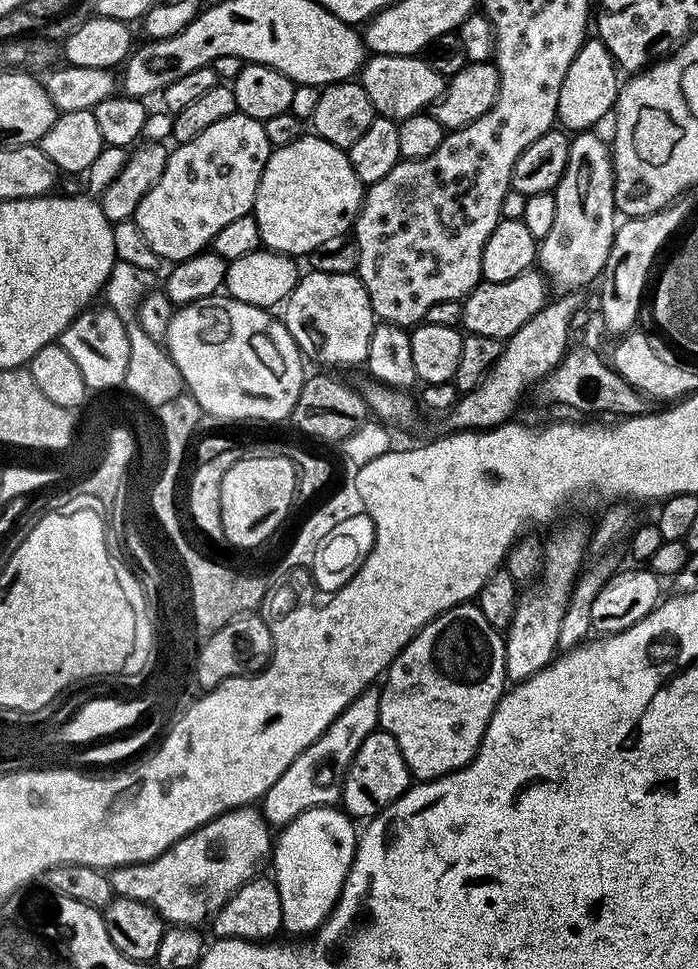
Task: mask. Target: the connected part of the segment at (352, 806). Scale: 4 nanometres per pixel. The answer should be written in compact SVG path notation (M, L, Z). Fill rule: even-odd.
M383 730L374 731L366 738L366 742L362 742L362 746L358 746L358 754L354 754L354 762L350 762L344 779L342 808L348 816L367 822L386 810L386 806L402 798L413 780L406 766L406 758L402 758L402 750L398 750L398 742L394 742L394 738Z

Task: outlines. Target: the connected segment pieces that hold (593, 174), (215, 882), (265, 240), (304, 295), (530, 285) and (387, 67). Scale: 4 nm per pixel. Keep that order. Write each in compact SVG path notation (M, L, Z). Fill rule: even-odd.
M589 130L571 137L566 170L554 189L556 210L552 216L552 226L538 244L539 263L544 263L543 271L551 287L553 284L560 294L587 289L587 284L595 285L609 267L608 255L618 225L614 198L616 174L612 171L609 141L605 137L603 140L598 133Z
M245 806L242 808L234 808L230 812L223 812L221 816L215 816L210 822L206 822L201 828L195 828L190 834L186 834L178 842L174 842L174 846L170 846L161 856L149 860L146 864L127 864L121 868L113 868L107 873L108 880L112 883L112 891L117 897L126 900L137 900L143 904L149 904L159 914L160 919L172 926L200 926L200 923L211 921L216 911L226 903L226 901L237 892L243 884L257 879L261 875L260 872L265 867L269 867L274 851L274 832L267 820L264 819L264 813L259 807Z
M305 134L291 140L289 144L273 147L256 191L254 205L254 215L260 226L261 245L265 249L281 252L283 256L301 258L300 256L306 255L307 252L315 253L347 237L344 235L353 231L356 216L364 202L365 191L365 185L361 184L354 174L354 166L348 160L347 151L318 135Z
M309 272L309 276L301 275L296 289L282 305L286 330L309 361L363 365L368 358L372 331L378 323L366 286L356 274Z
M529 270L522 273L518 278L507 280L506 282L498 282L497 284L489 284L487 282L477 284L474 291L469 296L464 297L462 301L464 306L462 310L463 331L473 336L485 336L486 338L494 338L501 342L506 341L509 336L515 334L524 323L538 314L546 303L546 297L544 297L544 284L546 288L546 280L539 271L537 272L536 270Z
M369 55L358 73L358 82L370 94L370 102L385 120L401 121L414 114L431 109L444 95L445 77L432 68L419 55Z

